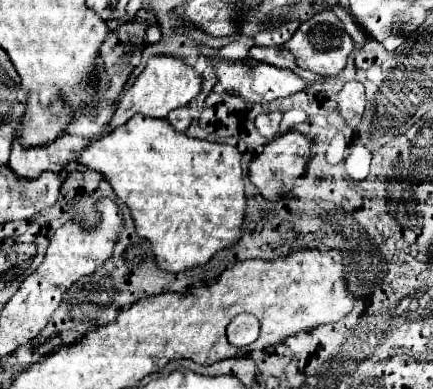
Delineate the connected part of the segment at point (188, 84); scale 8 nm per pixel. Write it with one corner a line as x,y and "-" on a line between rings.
151,55
145,69
141,75
135,79
135,83
123,93
119,107
109,123
107,129
113,129
125,121
129,121
135,113
147,115
147,117
167,117
169,111
187,105
193,97
199,95
203,87
203,75
195,71
187,63
185,57
175,57
175,55

